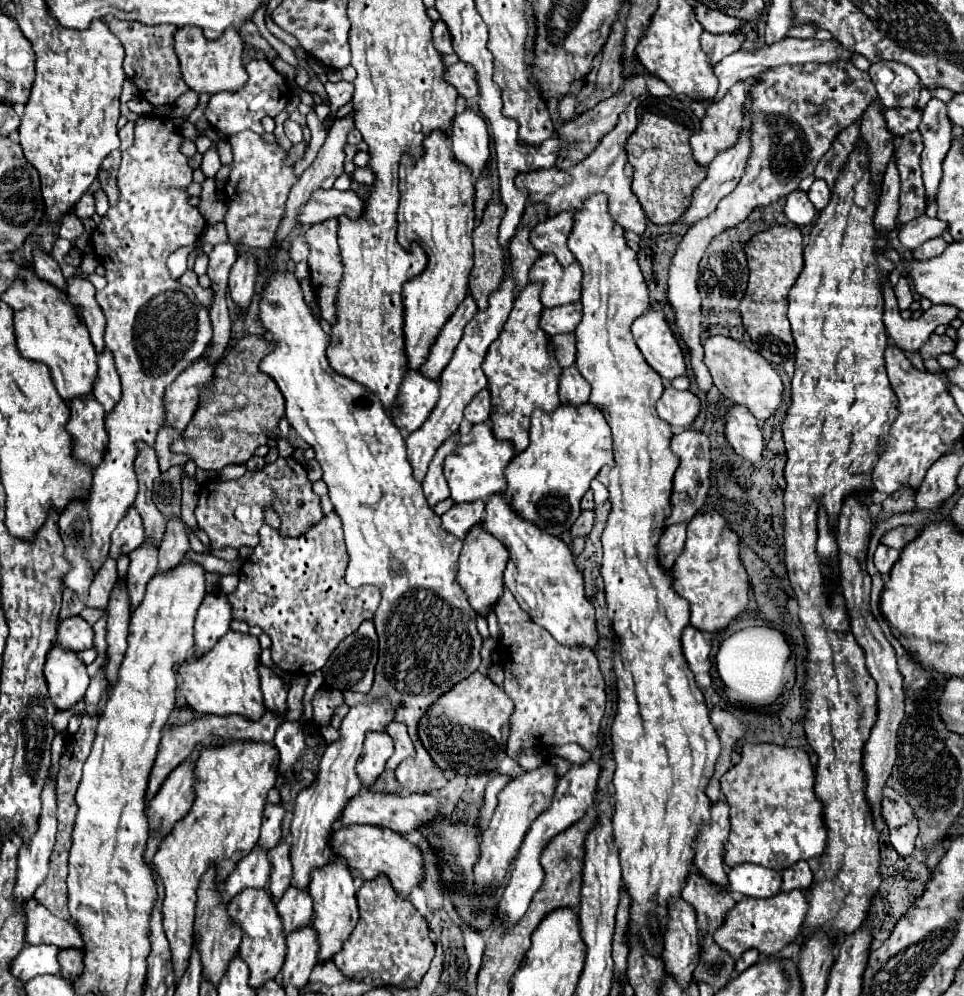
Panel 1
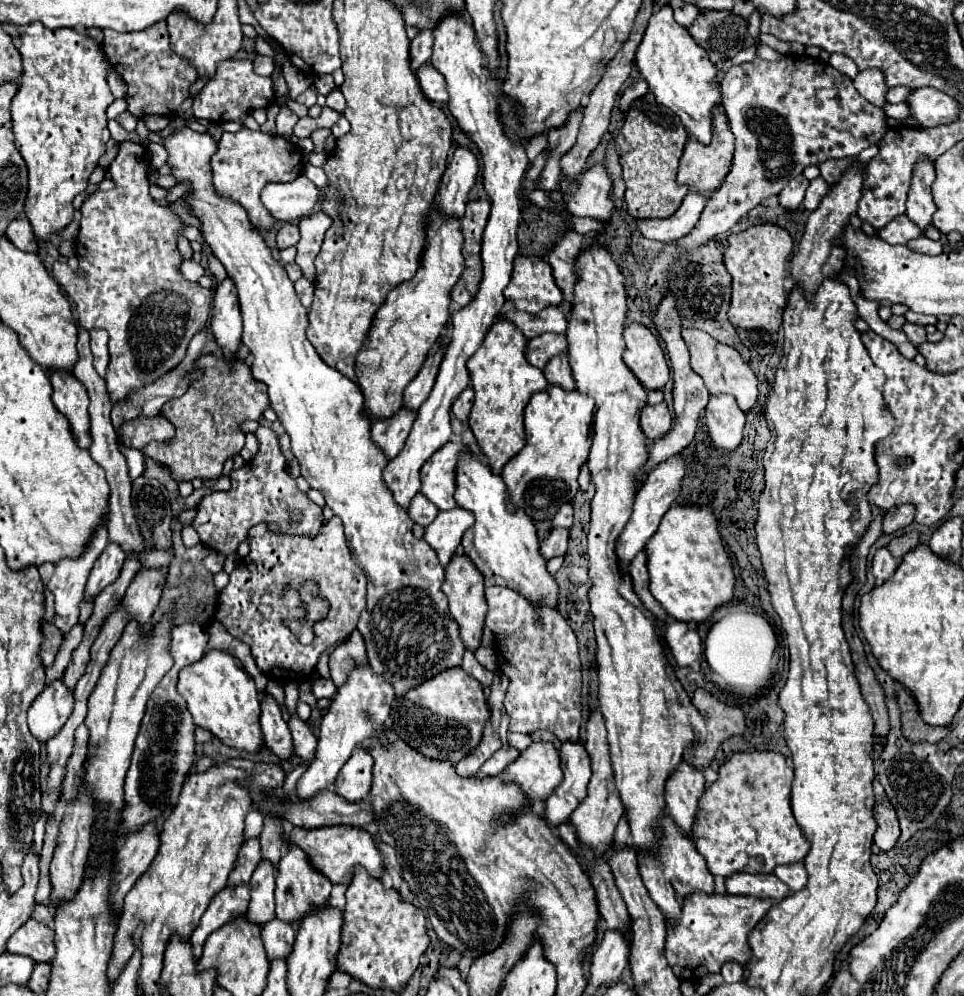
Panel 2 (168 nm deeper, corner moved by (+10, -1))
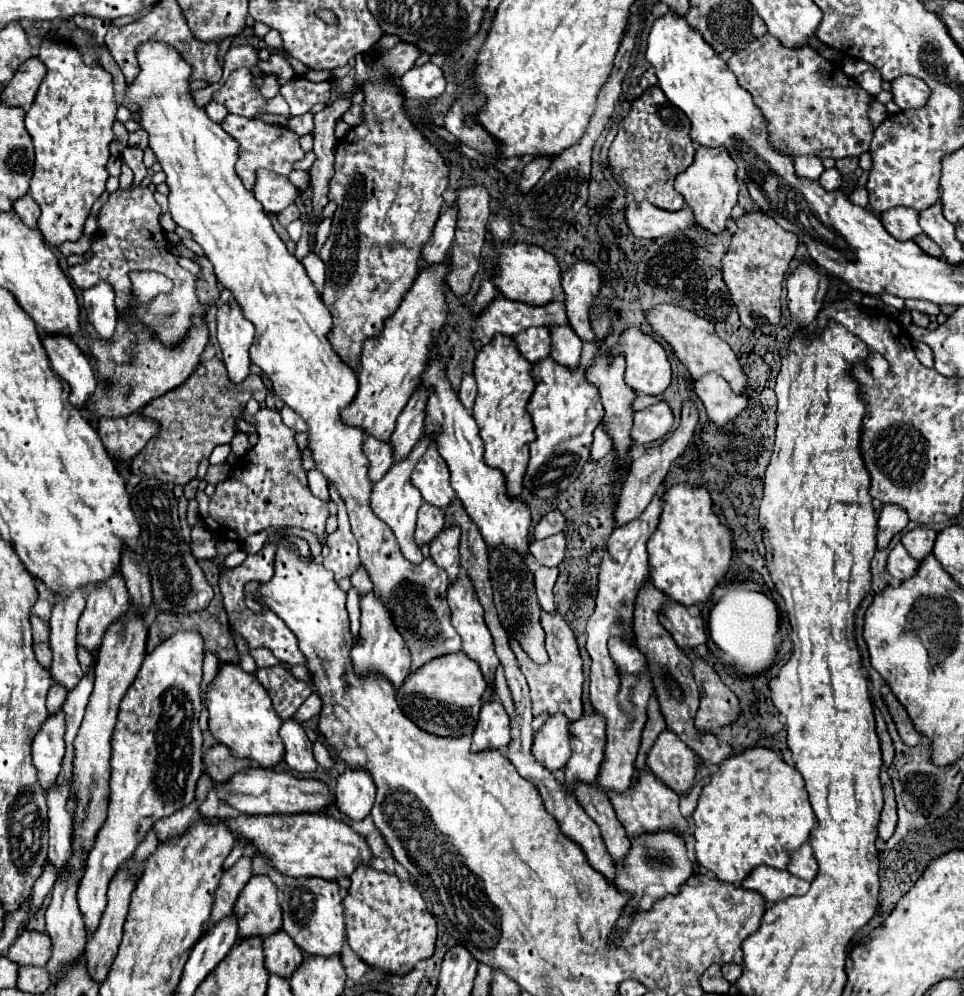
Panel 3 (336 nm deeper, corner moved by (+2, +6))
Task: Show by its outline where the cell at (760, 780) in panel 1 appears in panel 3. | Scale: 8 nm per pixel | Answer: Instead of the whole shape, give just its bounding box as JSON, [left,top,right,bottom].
[693,748,817,884]

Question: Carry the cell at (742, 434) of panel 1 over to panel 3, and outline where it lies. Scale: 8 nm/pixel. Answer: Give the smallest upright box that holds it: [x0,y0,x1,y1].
[695,374,747,426]

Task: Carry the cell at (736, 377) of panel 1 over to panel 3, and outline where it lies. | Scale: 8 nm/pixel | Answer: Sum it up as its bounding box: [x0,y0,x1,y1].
[647,304,747,394]

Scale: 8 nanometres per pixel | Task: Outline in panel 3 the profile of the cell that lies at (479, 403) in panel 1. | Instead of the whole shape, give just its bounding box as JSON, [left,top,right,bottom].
[459,376,477,412]

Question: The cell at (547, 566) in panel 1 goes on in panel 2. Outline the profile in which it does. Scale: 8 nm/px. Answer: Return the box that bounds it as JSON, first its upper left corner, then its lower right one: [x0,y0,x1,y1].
[455,455,557,607]

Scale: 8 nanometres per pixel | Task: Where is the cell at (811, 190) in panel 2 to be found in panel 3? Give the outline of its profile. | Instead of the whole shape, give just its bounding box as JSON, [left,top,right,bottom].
[819,168,841,192]

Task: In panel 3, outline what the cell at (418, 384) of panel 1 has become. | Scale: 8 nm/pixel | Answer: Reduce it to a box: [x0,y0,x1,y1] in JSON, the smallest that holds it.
[365,436,393,482]

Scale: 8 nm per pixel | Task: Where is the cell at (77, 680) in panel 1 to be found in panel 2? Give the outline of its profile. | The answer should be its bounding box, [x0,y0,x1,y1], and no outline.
[27,681,73,743]

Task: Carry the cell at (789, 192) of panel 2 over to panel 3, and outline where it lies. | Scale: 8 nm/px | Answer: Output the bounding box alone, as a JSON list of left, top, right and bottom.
[795,156,825,180]

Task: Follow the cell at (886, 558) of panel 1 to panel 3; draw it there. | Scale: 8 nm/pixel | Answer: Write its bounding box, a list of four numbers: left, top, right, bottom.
[887,544,919,580]

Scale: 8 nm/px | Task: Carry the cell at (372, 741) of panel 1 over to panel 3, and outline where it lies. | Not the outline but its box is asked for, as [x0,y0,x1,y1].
[337,768,375,820]

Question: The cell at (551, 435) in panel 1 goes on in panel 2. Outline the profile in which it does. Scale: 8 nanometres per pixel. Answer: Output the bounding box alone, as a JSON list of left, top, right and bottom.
[501,353,593,519]

